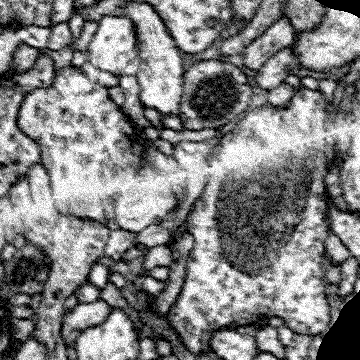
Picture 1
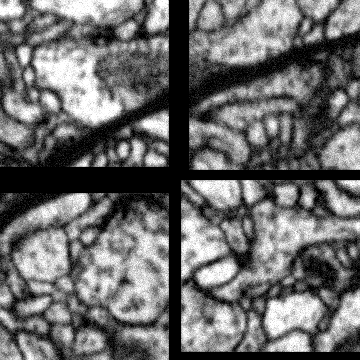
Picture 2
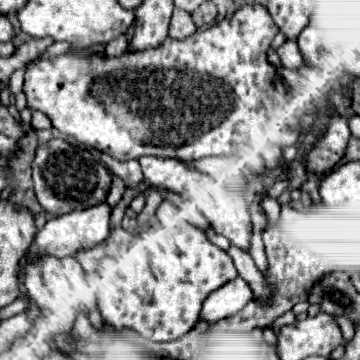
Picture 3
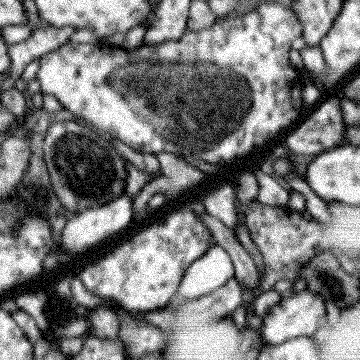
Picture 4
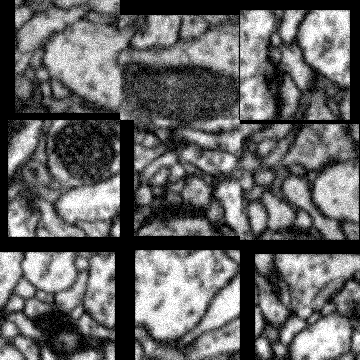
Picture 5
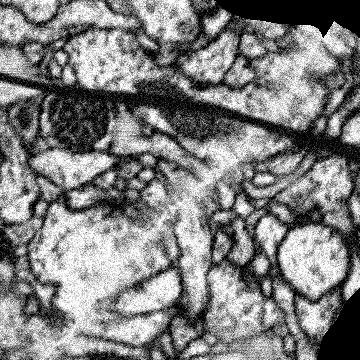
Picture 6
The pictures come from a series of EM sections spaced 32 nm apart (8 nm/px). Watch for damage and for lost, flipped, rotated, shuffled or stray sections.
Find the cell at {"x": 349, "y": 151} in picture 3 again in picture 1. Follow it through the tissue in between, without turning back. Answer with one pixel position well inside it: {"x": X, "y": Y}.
{"x": 147, "y": 353}

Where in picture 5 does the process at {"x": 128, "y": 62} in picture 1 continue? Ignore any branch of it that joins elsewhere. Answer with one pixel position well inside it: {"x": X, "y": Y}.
{"x": 49, "y": 266}

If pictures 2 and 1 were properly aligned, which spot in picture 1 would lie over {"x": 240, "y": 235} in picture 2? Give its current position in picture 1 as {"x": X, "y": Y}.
{"x": 82, "y": 210}

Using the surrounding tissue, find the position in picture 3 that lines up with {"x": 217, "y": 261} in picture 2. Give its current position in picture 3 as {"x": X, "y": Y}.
{"x": 227, "y": 286}

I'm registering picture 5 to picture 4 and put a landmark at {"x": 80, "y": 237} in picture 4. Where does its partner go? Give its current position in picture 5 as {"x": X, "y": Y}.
{"x": 71, "y": 209}

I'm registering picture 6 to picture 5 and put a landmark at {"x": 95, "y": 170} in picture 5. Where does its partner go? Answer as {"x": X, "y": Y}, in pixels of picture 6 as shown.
{"x": 80, "y": 139}

